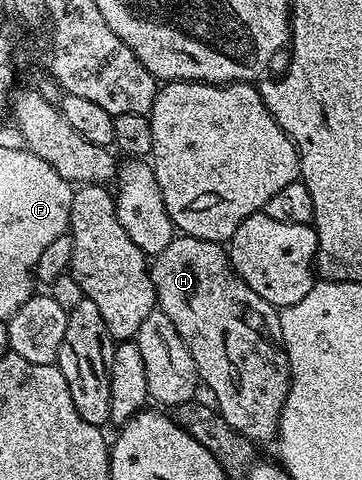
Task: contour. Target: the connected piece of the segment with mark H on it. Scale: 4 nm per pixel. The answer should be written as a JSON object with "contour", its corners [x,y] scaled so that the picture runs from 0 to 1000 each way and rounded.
{"contour":[[[494,488],[450,525],[423,533],[412,550],[431,617],[434,646],[450,648],[486,677],[486,694],[508,702],[530,752],[541,752],[547,788],[591,821],[597,850],[641,885],[641,894],[721,927],[768,904],[768,871],[801,808],[801,763],[773,694],[771,642],[754,640],[718,610],[696,610],[691,596],[646,567],[627,517],[610,506],[564,502],[528,490]]]}

